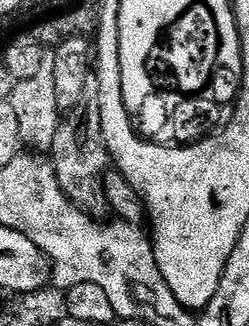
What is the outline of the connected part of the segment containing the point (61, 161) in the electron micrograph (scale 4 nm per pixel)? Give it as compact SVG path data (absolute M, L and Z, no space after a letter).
M88 76L81 101L61 120L58 135L54 135L54 147L50 150L50 160L56 168L56 178L60 190L69 201L83 209L89 217L103 218L109 212L104 194L104 177L110 169L110 158L106 139L102 135L102 115L100 114L99 85L95 76Z

